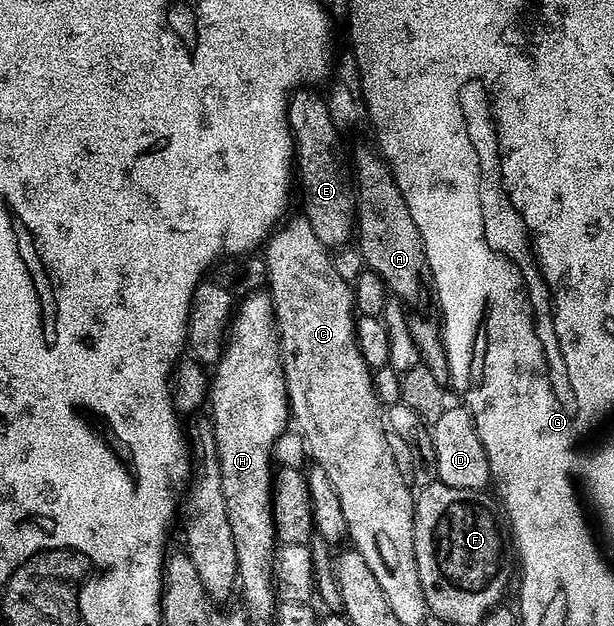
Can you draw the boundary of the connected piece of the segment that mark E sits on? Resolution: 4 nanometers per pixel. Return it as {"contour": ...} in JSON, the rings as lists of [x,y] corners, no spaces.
{"contour":[[[310,88],[295,89],[286,108],[294,140],[296,182],[302,188],[300,210],[322,245],[340,248],[351,241],[356,226],[356,192],[347,159],[345,162],[342,158],[341,135],[330,118],[325,99],[314,92],[317,91]]]}

